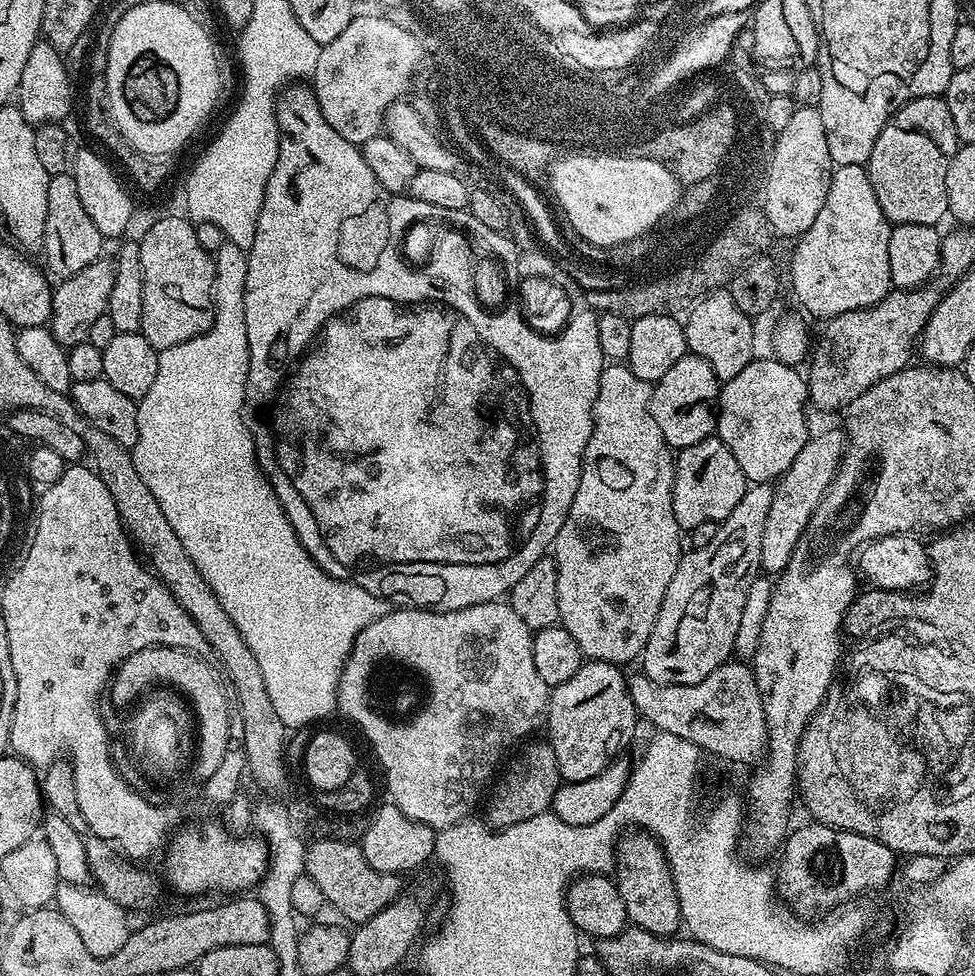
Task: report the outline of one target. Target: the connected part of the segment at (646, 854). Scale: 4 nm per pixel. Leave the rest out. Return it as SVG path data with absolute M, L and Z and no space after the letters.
M632 830L621 835L614 857L614 883L622 902L626 902L626 914L635 927L669 938L682 928L680 896L672 878L672 868L664 856L659 839L644 830Z

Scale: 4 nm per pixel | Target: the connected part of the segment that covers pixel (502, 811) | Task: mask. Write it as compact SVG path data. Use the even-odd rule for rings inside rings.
M546 742L527 744L525 743L507 761L508 769L506 769L506 764L503 771L495 777L494 783L487 793L488 809L485 810L482 820L489 829L509 828L518 822L526 822L526 818L534 818L534 814L549 811L556 789L562 783L552 747Z

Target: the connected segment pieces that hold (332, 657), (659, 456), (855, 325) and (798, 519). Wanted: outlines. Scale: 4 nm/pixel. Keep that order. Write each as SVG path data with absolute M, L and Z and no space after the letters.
M227 243L222 246L222 250L214 253L216 269L214 270L214 286L212 287L212 304L216 307L216 320L210 326L206 334L198 338L190 338L190 342L182 342L178 346L170 346L160 352L158 358L158 375L150 385L150 390L138 402L136 413L138 414L138 442L130 450L132 461L142 474L142 482L150 486L150 494L158 498L158 506L162 506L162 514L166 514L166 522L170 522L170 527L174 529L174 534L178 534L182 546L186 546L186 554L190 554L190 562L198 568L198 574L206 578L210 590L222 602L222 610L230 614L230 622L242 634L250 654L254 654L258 661L258 667L262 670L262 679L266 682L266 694L270 694L270 702L274 705L274 710L278 718L282 718L285 729L300 728L303 724L312 724L315 720L320 720L323 716L328 716L338 708L336 691L340 689L340 675L344 669L344 664L348 660L348 655L352 649L352 643L378 618L382 618L390 611L389 601L380 596L370 594L362 586L352 583L350 580L339 580L330 574L326 574L310 558L310 554L302 546L294 526L286 518L278 498L274 494L272 485L269 484L267 476L260 471L259 464L256 463L256 447L252 441L252 435L248 433L246 423L246 389L248 387L248 339L246 338L246 270L248 269L247 251L233 244Z
M612 362L602 370L596 401L592 407L592 433L590 442L586 442L584 463L580 465L580 481L574 494L574 502L570 502L570 510L566 514L566 522L562 522L562 530L558 530L556 541L552 543L550 555L556 561L558 570L558 610L560 624L578 642L581 653L588 660L601 660L607 664L625 666L632 659L639 657L650 638L650 630L654 630L654 622L658 618L658 610L662 606L662 598L666 598L666 586L670 586L670 578L674 578L674 570L678 570L678 562L682 555L680 536L682 529L674 518L672 509L672 483L676 473L676 461L673 449L668 447L666 438L662 438L662 430L658 430L658 422L654 422L654 414L650 414L650 398L652 385L647 384L638 374L628 369L627 363Z
M932 287L893 290L874 306L850 310L827 321L820 341L815 341L810 356L812 365L806 371L811 407L820 412L839 413L847 409L858 394L870 390L874 382L882 382L882 378L890 378L890 374L909 367L926 322L942 299L941 290Z
M839 427L832 428L829 432L820 432L817 436L816 433L809 435L802 450L798 450L798 458L794 458L792 465L775 485L760 550L760 567L765 573L778 574L788 564L798 538L802 538L814 510L822 502L826 490L840 469L845 443L846 437Z

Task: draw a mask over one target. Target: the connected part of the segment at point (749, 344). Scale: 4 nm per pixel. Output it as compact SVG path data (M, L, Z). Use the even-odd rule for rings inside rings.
M728 291L710 292L688 309L683 321L688 352L710 362L710 370L714 370L717 380L723 382L734 378L734 374L746 370L746 366L757 355L756 332L752 329L752 324L753 317L738 310L734 298Z

